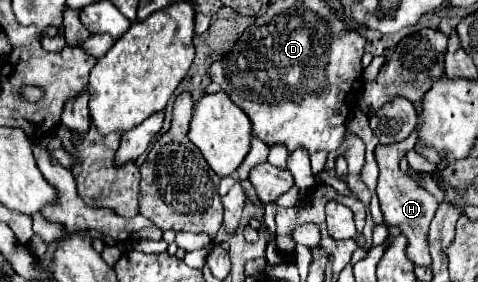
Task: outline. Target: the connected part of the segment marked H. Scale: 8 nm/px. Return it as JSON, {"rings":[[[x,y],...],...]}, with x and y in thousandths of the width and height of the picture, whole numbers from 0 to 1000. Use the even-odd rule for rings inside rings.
{"rings":[[[860,475],[847,504],[793,511],[785,525],[785,553],[793,574],[793,603],[797,603],[793,652],[789,652],[789,695],[793,695],[793,723],[797,723],[797,752],[801,752],[801,787],[810,801],[831,801],[839,816],[839,830],[851,844],[851,887],[847,887],[851,915],[868,940],[895,943],[902,936],[902,908],[897,908],[897,879],[893,879],[893,816],[897,816],[897,794],[902,794],[918,723],[902,681],[872,660],[860,624],[851,624],[835,603],[835,567],[864,525],[864,511],[868,511],[868,475]]]}

